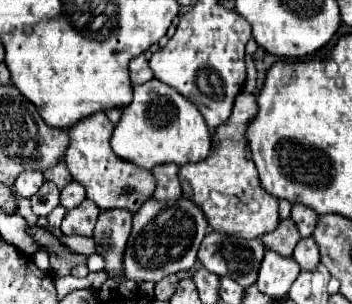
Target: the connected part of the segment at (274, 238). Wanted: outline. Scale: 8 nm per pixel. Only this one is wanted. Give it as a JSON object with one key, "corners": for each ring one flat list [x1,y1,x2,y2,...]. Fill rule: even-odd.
{"corners":[[290,218,282,220,280,226,274,232,268,232,268,234,262,236,264,246,278,252,278,254,282,254,282,256,290,256,294,246,298,244,298,240,300,240,298,228]]}

